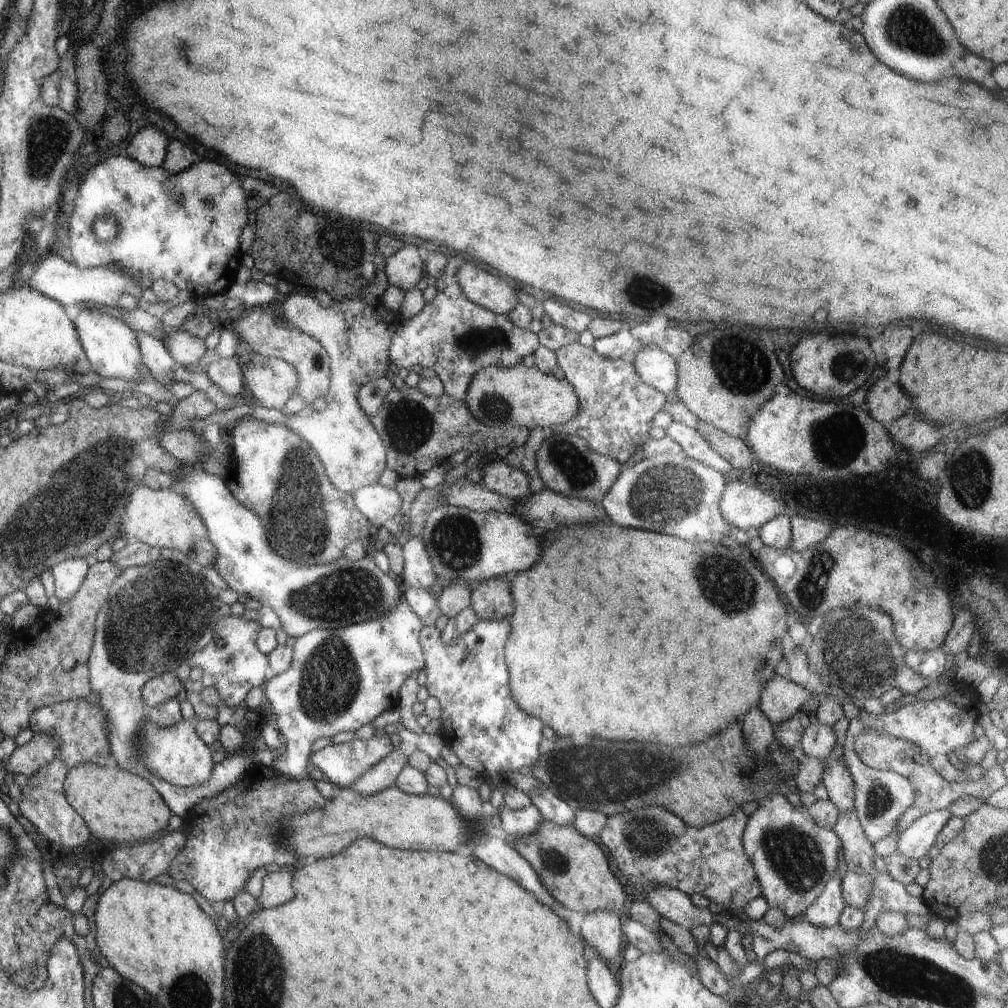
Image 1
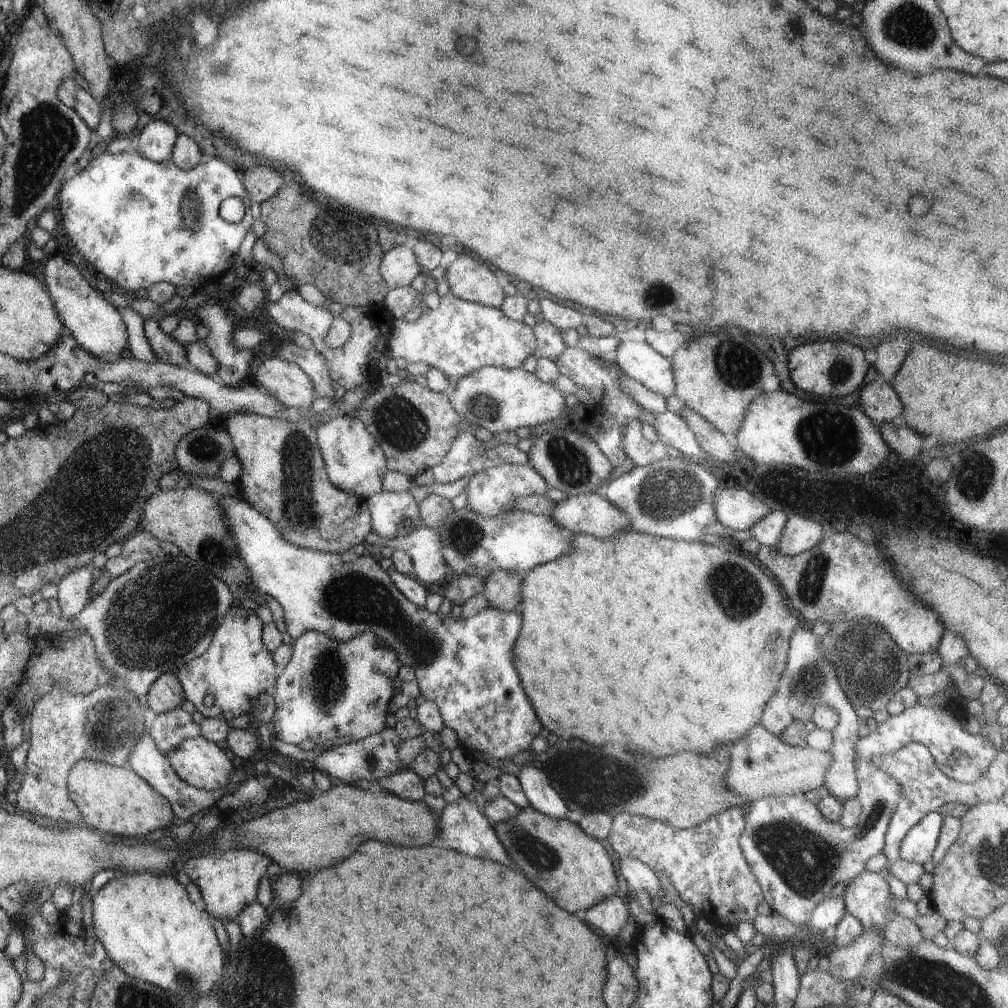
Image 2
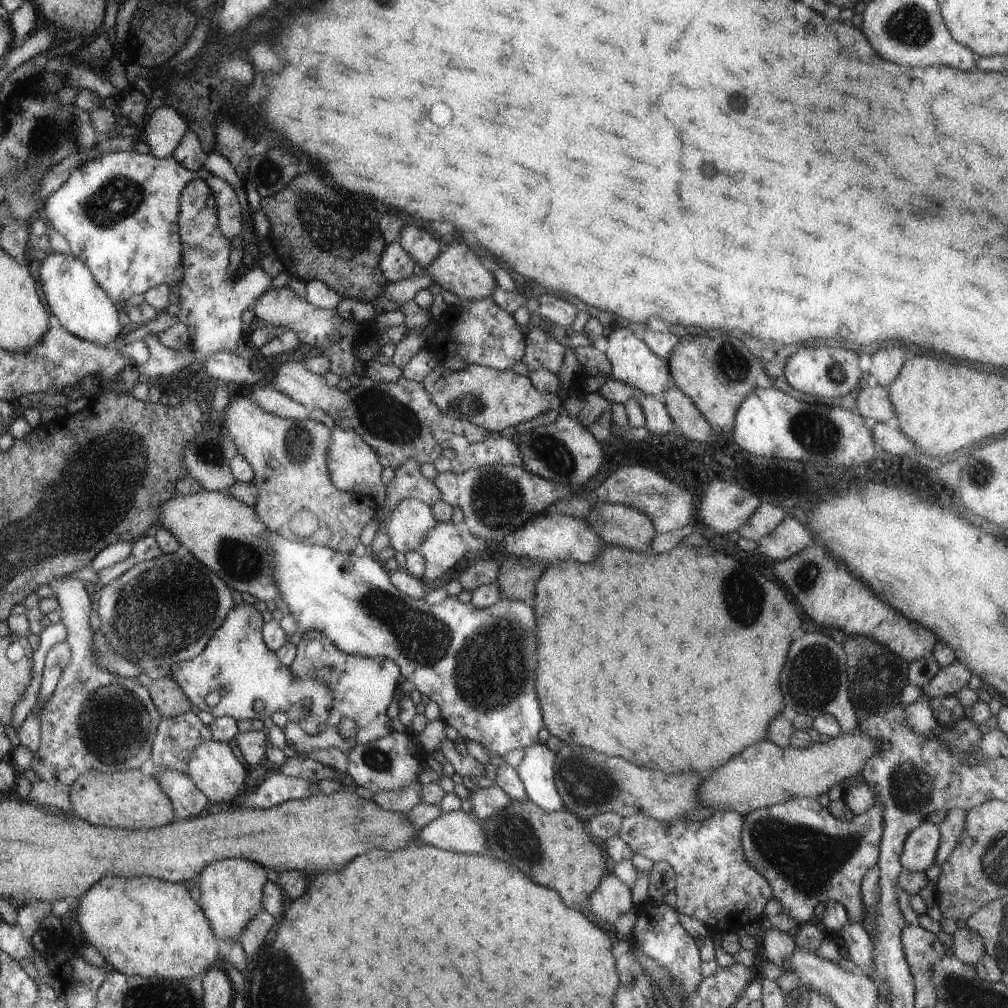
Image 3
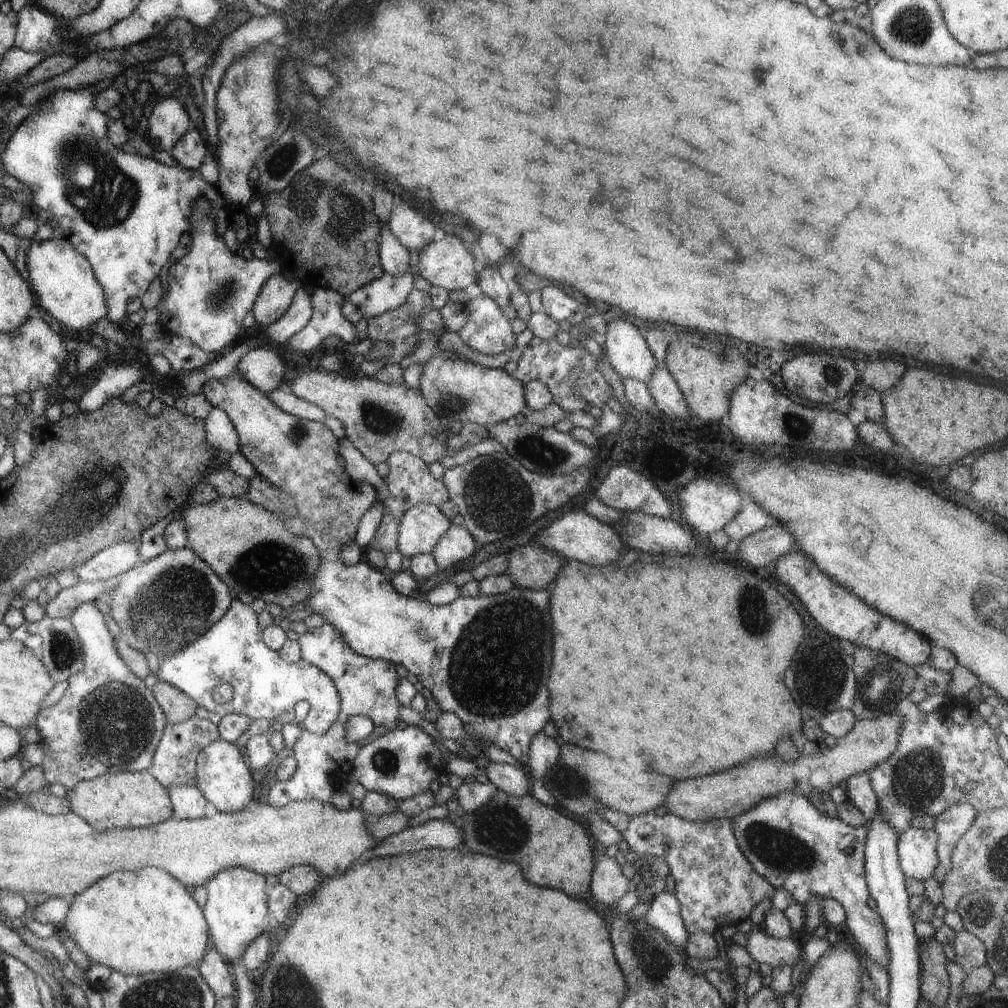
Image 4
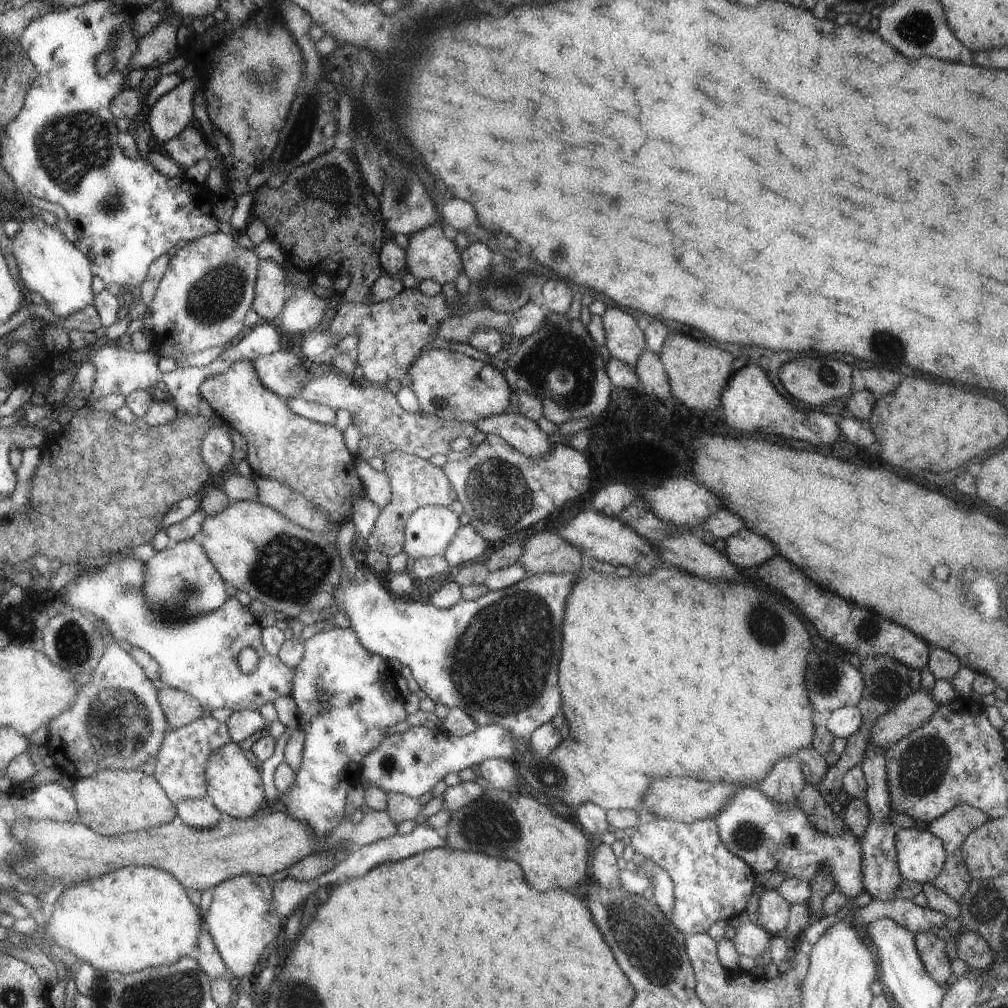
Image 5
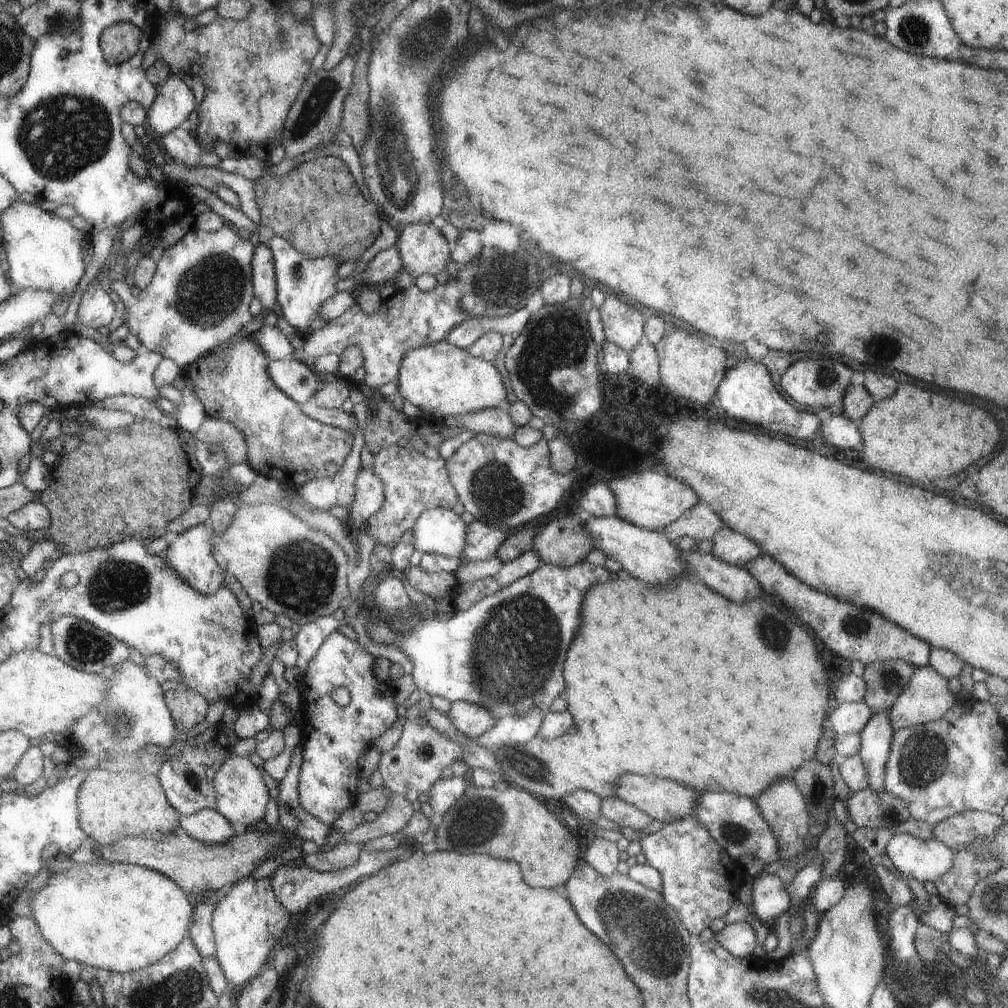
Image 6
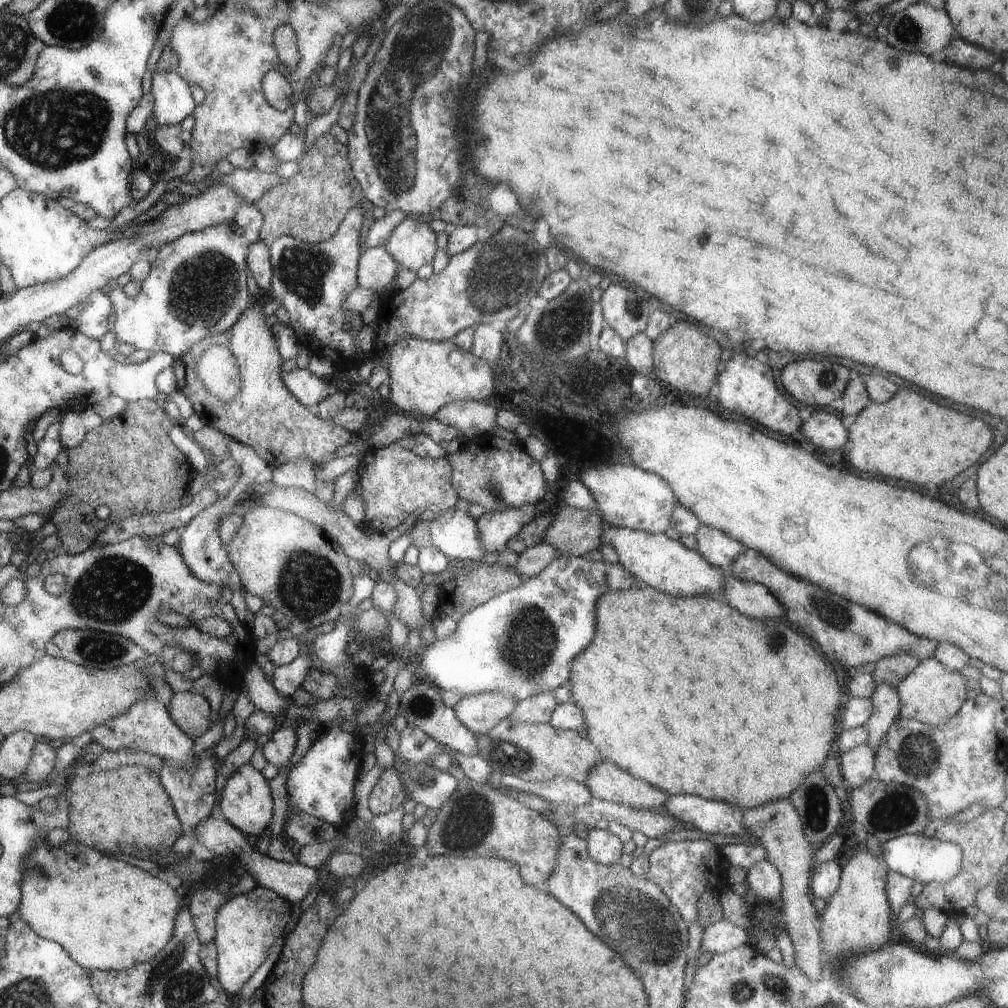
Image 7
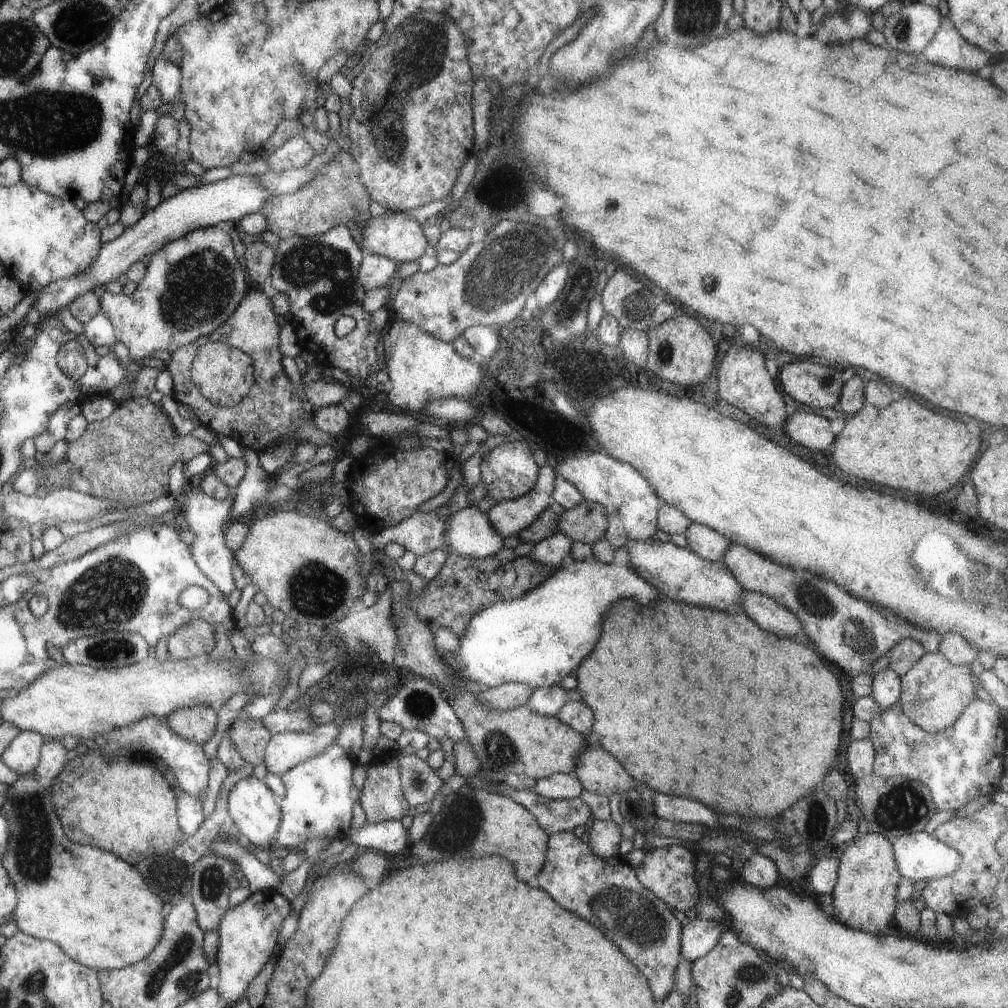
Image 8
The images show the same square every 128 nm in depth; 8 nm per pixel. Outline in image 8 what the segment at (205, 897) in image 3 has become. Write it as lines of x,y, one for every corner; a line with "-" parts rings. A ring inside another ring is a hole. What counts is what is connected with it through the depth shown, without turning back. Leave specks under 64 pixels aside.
276,890
253,892
243,902
228,907
218,922
218,947
215,964
217,964
219,981
214,985
218,997
234,1006
244,998
246,988
267,964
275,946
279,926
288,916
290,904
287,898
278,894

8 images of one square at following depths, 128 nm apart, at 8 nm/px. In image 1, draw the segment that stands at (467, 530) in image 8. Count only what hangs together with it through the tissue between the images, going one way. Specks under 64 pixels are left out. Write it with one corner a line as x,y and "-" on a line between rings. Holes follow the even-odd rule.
375,483
365,485
351,494
354,507
368,520
372,530
383,526
384,522
398,516
401,497
395,491

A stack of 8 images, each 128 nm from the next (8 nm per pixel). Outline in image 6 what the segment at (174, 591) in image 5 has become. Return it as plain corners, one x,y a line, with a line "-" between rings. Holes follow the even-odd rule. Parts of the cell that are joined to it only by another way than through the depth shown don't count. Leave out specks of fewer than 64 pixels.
207,522
192,526
179,533
160,554
165,564
173,569
193,590
206,595
213,594
225,583
223,570
217,566
215,559
211,556
212,542
210,539
213,534
214,532

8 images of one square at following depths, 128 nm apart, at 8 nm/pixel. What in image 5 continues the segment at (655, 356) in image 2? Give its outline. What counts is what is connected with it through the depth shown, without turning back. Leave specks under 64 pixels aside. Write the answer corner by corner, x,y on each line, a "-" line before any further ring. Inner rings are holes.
604,308
600,315
604,330
603,350
606,357
616,358
634,368
644,348
644,336
635,318
619,308

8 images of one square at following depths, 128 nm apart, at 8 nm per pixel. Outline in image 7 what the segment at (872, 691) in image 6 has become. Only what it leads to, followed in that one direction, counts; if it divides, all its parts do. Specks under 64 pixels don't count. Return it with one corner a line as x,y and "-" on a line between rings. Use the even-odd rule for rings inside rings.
909,653
886,656
875,661
872,672
874,684
885,683
894,689
917,666
918,658

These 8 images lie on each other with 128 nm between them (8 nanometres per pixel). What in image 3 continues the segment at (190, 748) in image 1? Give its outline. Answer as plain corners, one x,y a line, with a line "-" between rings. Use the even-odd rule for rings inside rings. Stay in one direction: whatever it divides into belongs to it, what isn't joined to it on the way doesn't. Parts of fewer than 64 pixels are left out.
213,739
202,742
191,751
185,774
192,780
197,790
200,790
206,796
208,803
218,802
224,807
230,807
232,803
235,803
246,789
243,783
245,768
233,755
227,743
214,741

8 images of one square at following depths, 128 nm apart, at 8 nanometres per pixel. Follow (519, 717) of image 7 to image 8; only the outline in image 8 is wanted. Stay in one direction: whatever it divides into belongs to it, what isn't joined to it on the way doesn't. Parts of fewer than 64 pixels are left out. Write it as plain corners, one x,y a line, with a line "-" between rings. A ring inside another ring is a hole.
559,685
545,686
533,690
533,694
527,698
525,706
535,714
555,716
563,704
572,701
580,701
575,689
564,690

